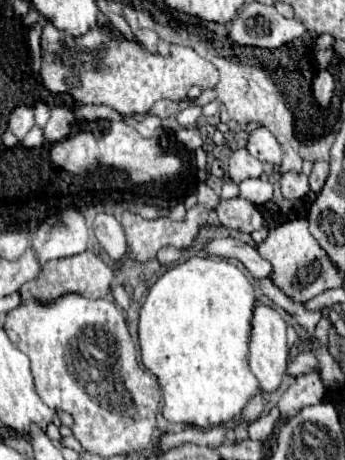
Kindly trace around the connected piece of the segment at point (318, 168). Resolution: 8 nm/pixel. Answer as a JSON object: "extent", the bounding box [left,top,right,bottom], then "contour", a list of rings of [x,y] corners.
{"extent":[309,161,329,193],"contour":[[[317,161],[315,167],[313,167],[313,173],[309,175],[309,185],[315,193],[319,193],[327,181],[327,175],[329,175],[329,163],[327,161]]]}

